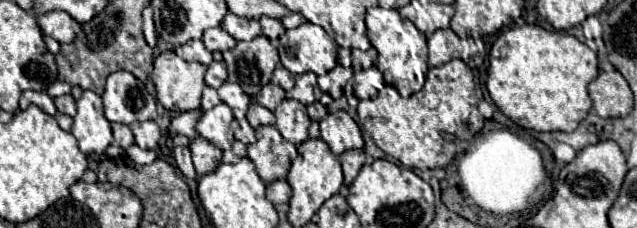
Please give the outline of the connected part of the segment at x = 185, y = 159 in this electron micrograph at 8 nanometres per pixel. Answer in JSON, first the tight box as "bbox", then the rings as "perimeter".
{"bbox":[174,147,196,179],"perimeter":[[[174,147],[174,159],[176,159],[176,165],[184,177],[188,177],[188,179],[196,177],[196,169],[194,169],[192,155],[190,155],[188,147]]]}

